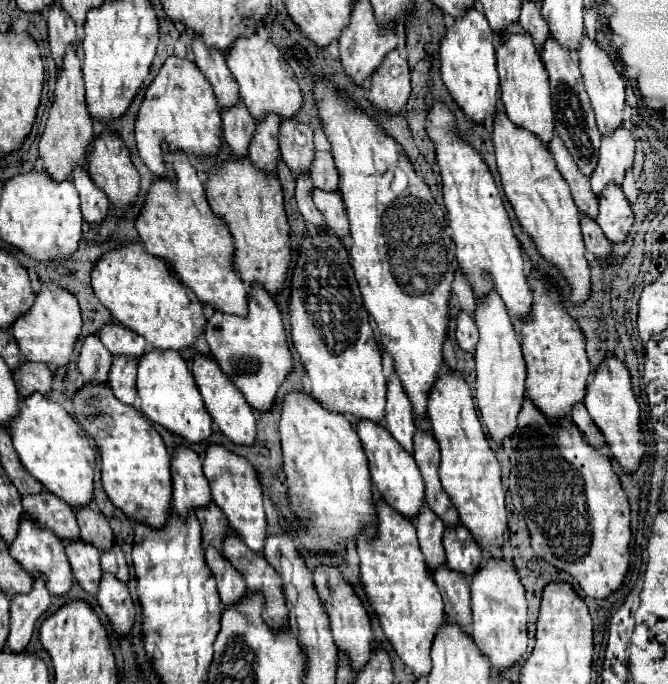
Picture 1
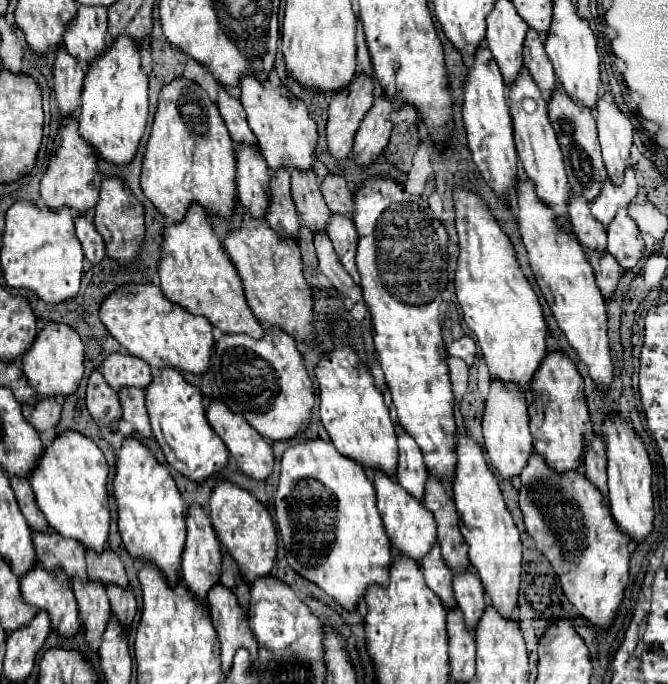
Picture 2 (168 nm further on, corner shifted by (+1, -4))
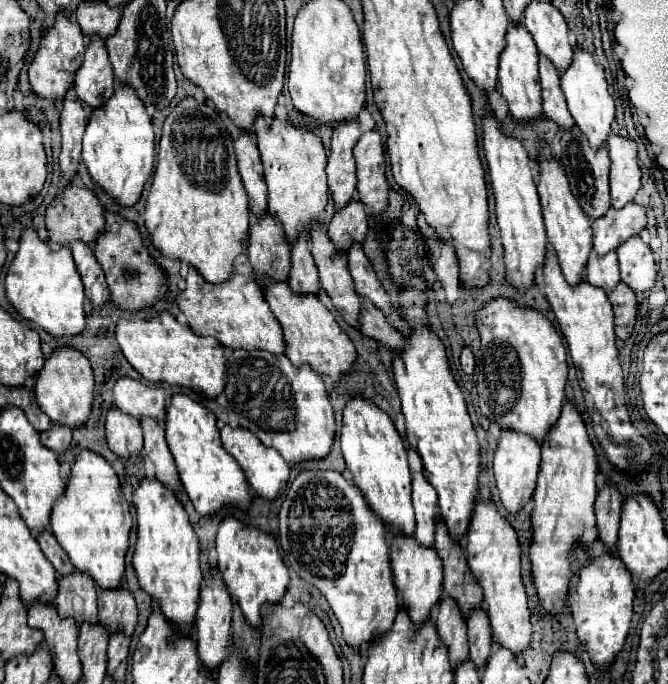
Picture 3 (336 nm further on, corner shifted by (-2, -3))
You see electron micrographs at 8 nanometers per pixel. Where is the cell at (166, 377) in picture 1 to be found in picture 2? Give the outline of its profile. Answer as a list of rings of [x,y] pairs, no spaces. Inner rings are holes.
[[[168,366],[168,368],[160,368],[158,374],[152,376],[152,382],[146,386],[144,394],[146,394],[146,408],[150,416],[152,436],[164,450],[168,464],[196,482],[220,474],[230,454],[226,452],[222,440],[206,420],[202,392],[196,386],[188,384],[176,368]]]

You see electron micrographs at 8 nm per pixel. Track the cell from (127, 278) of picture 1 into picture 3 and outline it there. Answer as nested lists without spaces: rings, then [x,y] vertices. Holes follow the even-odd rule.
[[[163,311],[157,317],[143,321],[121,319],[117,325],[117,341],[125,359],[141,373],[145,381],[169,383],[203,393],[207,399],[217,399],[225,389],[225,357],[223,347],[215,339],[201,339],[181,325],[171,313]]]

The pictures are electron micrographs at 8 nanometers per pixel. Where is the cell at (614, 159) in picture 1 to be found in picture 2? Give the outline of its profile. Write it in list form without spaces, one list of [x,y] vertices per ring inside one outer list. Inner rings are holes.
[[[626,166],[622,184],[614,184],[610,178],[606,178],[600,194],[590,202],[592,216],[596,216],[596,220],[600,220],[604,226],[610,224],[614,212],[620,206],[628,206],[636,196],[636,192],[638,192],[638,180],[636,180],[634,166]]]

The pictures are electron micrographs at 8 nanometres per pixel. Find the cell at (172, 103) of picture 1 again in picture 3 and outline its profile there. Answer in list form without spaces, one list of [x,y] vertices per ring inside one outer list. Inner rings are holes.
[[[185,97],[173,115],[165,119],[153,185],[145,205],[145,227],[153,251],[195,267],[207,283],[225,283],[235,271],[235,257],[245,253],[243,243],[249,239],[249,205],[237,169],[233,139],[213,105],[199,105],[193,97]]]

